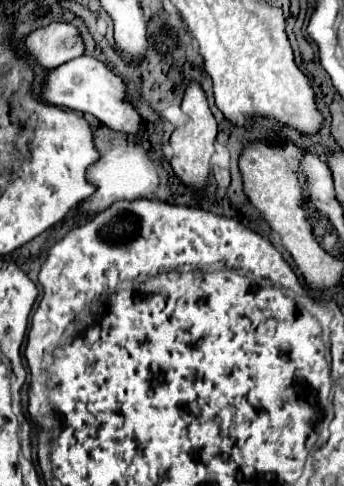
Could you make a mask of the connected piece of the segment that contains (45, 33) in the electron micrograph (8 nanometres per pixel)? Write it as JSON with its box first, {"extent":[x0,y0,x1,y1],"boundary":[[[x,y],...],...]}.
{"extent":[23,22,83,70],"boundary":[[[51,22],[25,36],[23,50],[43,68],[53,70],[59,64],[83,54],[83,40],[75,26]]]}

